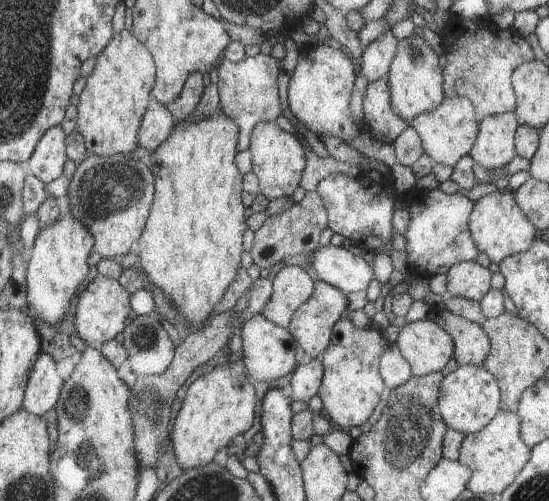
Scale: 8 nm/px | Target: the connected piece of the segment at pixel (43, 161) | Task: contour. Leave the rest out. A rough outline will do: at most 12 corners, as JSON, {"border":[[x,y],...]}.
{"border":[[45,131],[24,163],[45,185],[64,173],[65,132]]}

